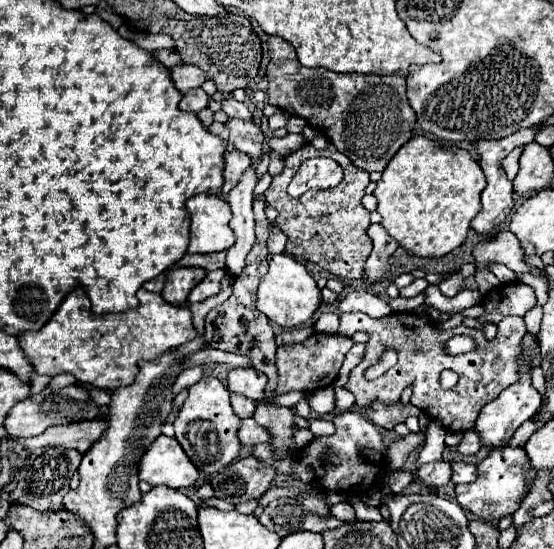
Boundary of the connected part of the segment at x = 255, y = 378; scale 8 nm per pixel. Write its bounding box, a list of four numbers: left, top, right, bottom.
[228,368,266,400]

